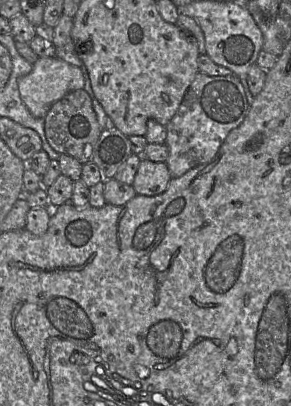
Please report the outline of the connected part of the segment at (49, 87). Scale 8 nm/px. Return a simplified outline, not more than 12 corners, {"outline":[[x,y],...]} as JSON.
{"outline":[[38,57],[18,80],[23,103],[42,119],[54,102],[83,88],[81,70]]}

